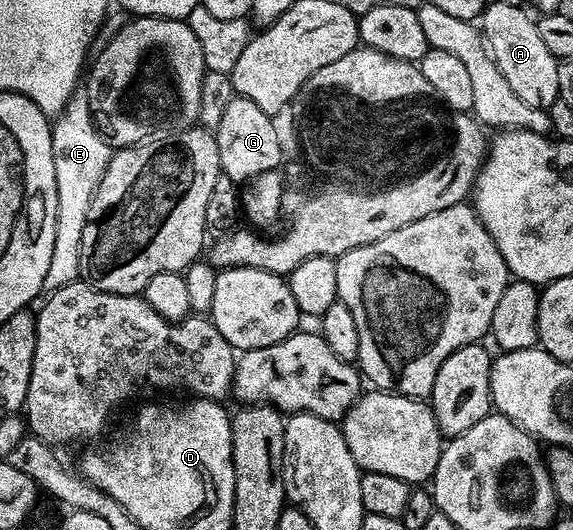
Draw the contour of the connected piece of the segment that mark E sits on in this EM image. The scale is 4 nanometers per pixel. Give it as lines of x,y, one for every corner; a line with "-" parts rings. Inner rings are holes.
79,89
68,97
68,105
53,120
52,161
56,161
56,241
52,241
52,262
48,265
48,274
44,276
43,292
49,293
69,283
77,283
80,279
80,237
84,237
84,225
88,221
88,209
92,205
92,197
104,177
104,169
108,169
108,161
112,148
105,135
94,124
92,109
88,105
88,93

